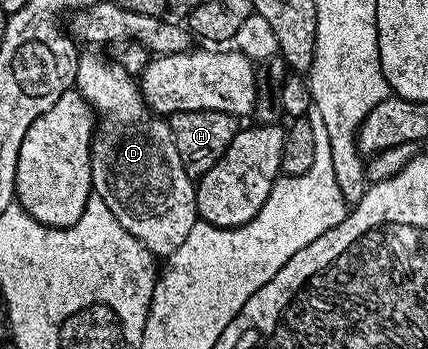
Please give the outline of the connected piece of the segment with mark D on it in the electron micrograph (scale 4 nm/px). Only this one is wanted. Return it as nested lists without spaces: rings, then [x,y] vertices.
[[[87,50],[79,57],[79,65],[77,66],[77,74],[75,75],[74,87],[83,96],[84,100],[94,109],[97,117],[97,127],[91,140],[91,160],[92,160],[92,189],[94,195],[98,199],[105,202],[105,206],[109,206],[109,210],[113,210],[113,218],[117,218],[117,222],[121,222],[121,226],[129,234],[133,234],[133,238],[137,238],[151,251],[152,256],[156,258],[166,258],[171,256],[177,250],[177,246],[181,246],[181,242],[185,242],[185,238],[189,234],[189,230],[193,230],[196,224],[197,215],[195,208],[195,188],[196,181],[187,171],[183,169],[181,162],[181,154],[177,154],[177,146],[175,139],[171,133],[171,125],[164,117],[156,115],[148,108],[147,103],[143,101],[143,92],[139,89],[139,81],[130,72],[126,72],[120,64],[115,63],[114,59],[108,58],[106,55],[98,56],[98,51]]]

